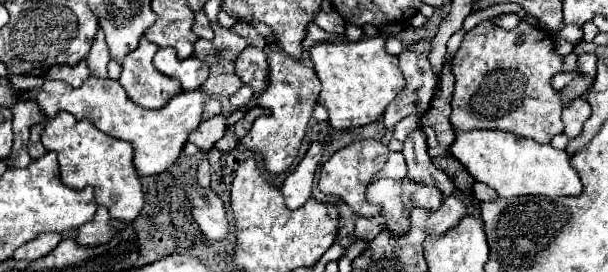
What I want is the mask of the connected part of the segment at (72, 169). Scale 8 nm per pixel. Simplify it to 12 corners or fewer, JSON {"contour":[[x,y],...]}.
{"contour":[[59,112],[41,142],[111,224],[143,208],[133,148]]}

